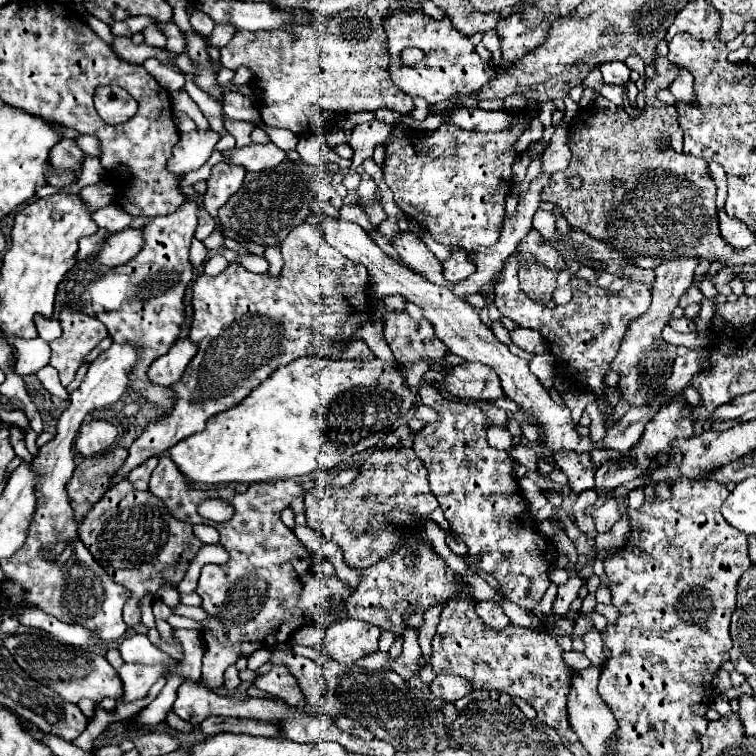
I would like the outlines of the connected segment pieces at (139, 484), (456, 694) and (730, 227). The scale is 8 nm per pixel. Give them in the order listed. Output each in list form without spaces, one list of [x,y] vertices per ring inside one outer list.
[[[151,458],[149,462],[145,462],[145,464],[141,464],[139,468],[135,468],[133,472],[129,472],[129,476],[127,476],[127,480],[137,488],[137,490],[147,490],[147,484],[149,484],[149,476],[151,476],[151,472],[153,472],[153,468],[157,466],[157,460],[159,458]]]
[[[437,676],[431,684],[429,684],[429,690],[435,698],[443,700],[443,702],[457,702],[459,698],[467,696],[471,692],[471,684],[463,678],[457,678],[457,676]]]
[[[719,210],[719,230],[721,236],[733,246],[733,248],[747,248],[749,244],[755,242],[755,236],[751,234],[751,230],[743,224],[737,222],[735,218],[729,218],[725,210]]]

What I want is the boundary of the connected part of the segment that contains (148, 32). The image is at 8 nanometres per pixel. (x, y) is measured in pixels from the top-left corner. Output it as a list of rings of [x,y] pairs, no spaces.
[[[153,24],[153,26],[147,26],[145,30],[143,30],[143,36],[145,36],[145,42],[149,44],[149,46],[155,46],[155,48],[165,48],[165,44],[167,44],[167,38],[163,36],[163,32]]]

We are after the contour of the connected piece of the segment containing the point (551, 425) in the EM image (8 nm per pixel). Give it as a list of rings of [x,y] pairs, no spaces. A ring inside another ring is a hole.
[[[325,214],[317,216],[317,220],[319,220],[319,224],[321,224],[323,232],[325,232],[325,238],[327,238],[329,246],[333,246],[341,254],[345,254],[349,260],[359,262],[359,264],[363,264],[367,268],[369,278],[371,278],[369,284],[371,284],[373,292],[379,294],[379,298],[385,298],[385,296],[391,296],[391,294],[401,294],[405,300],[417,304],[423,310],[423,316],[433,324],[437,338],[449,348],[451,354],[457,354],[457,356],[461,356],[461,358],[465,358],[469,362],[487,364],[487,366],[497,370],[497,374],[501,378],[501,384],[503,384],[503,390],[505,390],[505,396],[515,400],[517,406],[525,412],[525,416],[529,416],[529,412],[533,412],[537,416],[539,430],[545,432],[543,446],[549,450],[547,456],[551,456],[555,450],[561,450],[561,448],[575,450],[575,452],[591,452],[593,448],[615,448],[615,450],[627,452],[641,438],[645,422],[649,422],[649,418],[653,418],[653,414],[657,414],[657,410],[661,410],[661,406],[665,406],[665,402],[669,402],[669,398],[673,398],[673,394],[679,394],[683,388],[687,388],[691,378],[693,378],[693,374],[697,374],[697,372],[707,368],[707,354],[703,350],[691,350],[689,354],[675,358],[673,372],[671,372],[671,376],[667,380],[667,386],[665,386],[665,394],[661,394],[661,398],[655,398],[653,402],[649,402],[649,406],[633,406],[621,418],[621,422],[617,422],[615,426],[611,426],[607,430],[605,440],[595,444],[587,436],[581,438],[575,432],[575,424],[569,418],[569,408],[557,406],[549,398],[549,392],[541,386],[537,376],[529,370],[529,364],[525,360],[513,356],[509,352],[509,348],[495,338],[495,334],[479,320],[479,314],[473,310],[473,306],[469,302],[457,298],[449,288],[429,282],[429,280],[417,274],[415,270],[411,270],[409,266],[405,266],[401,262],[395,262],[395,258],[387,256],[359,224],[343,222],[341,218],[325,216]]]

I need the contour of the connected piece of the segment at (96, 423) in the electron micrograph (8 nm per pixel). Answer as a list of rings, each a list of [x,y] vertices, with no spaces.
[[[91,420],[85,422],[75,438],[75,448],[81,456],[95,456],[105,452],[109,446],[115,444],[119,430],[115,424],[107,420]]]

